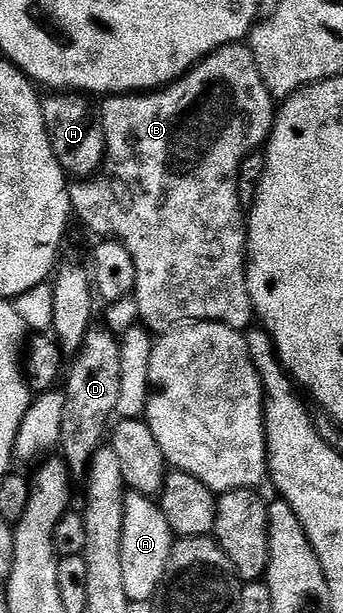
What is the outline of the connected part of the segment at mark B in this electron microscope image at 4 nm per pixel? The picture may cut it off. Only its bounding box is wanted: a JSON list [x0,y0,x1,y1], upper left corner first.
[69,42,275,334]

